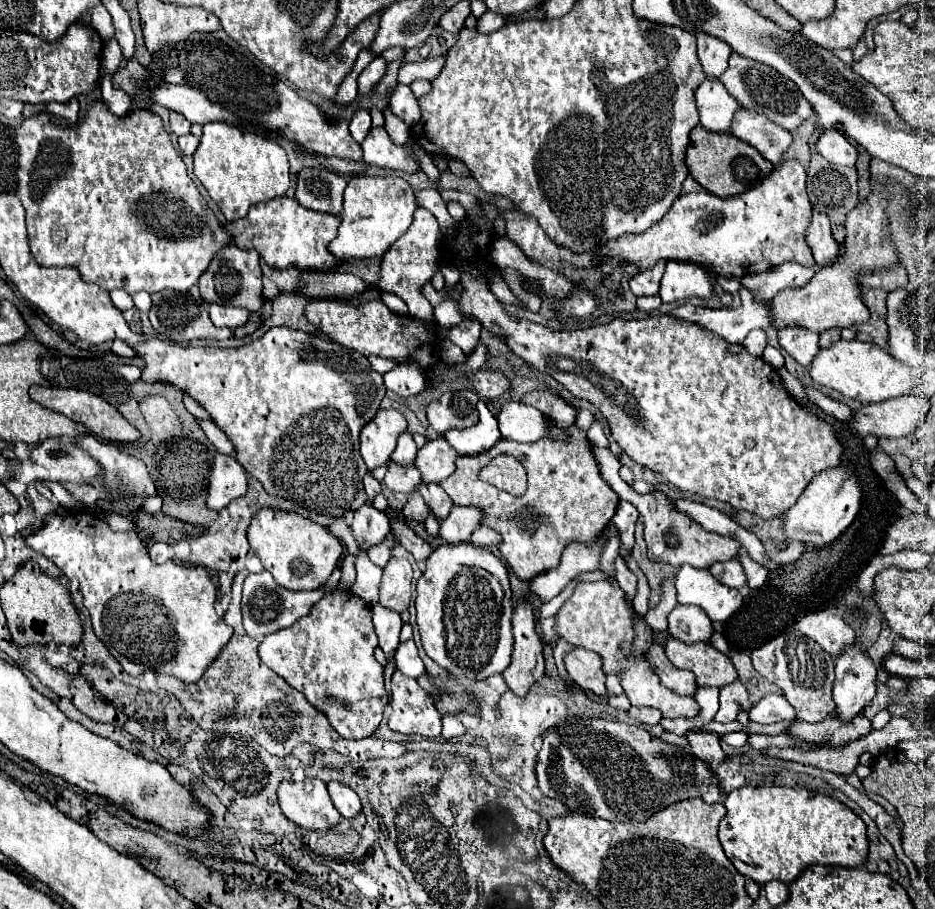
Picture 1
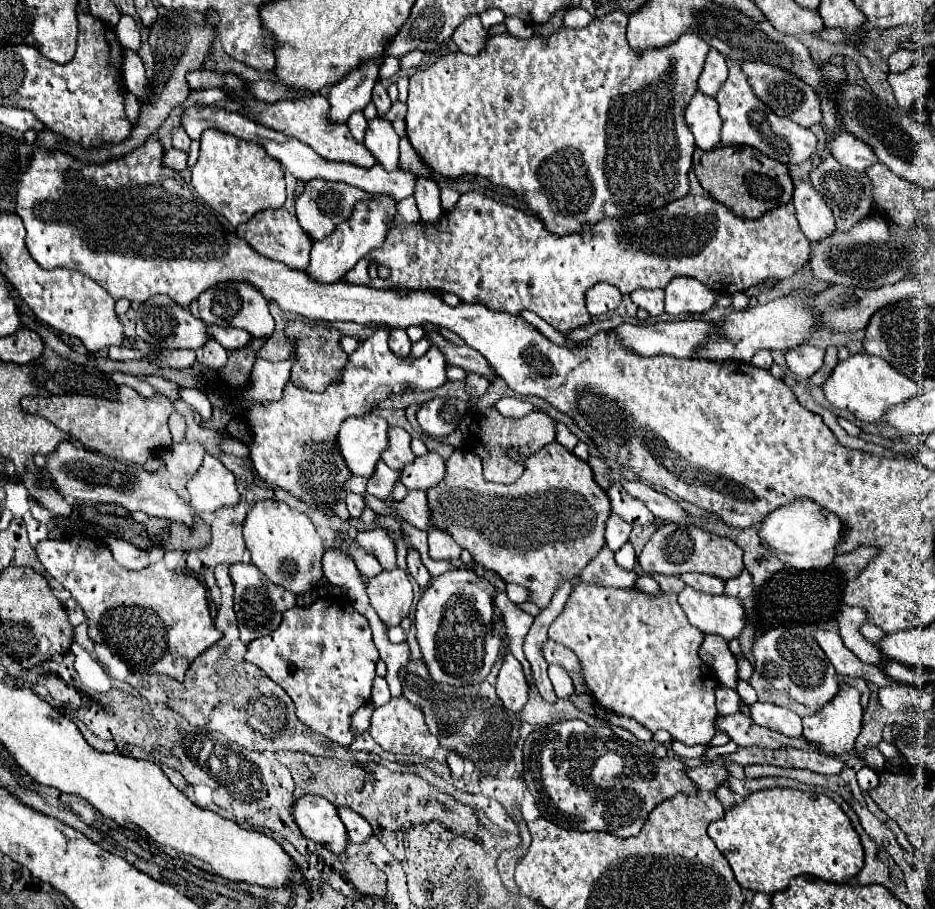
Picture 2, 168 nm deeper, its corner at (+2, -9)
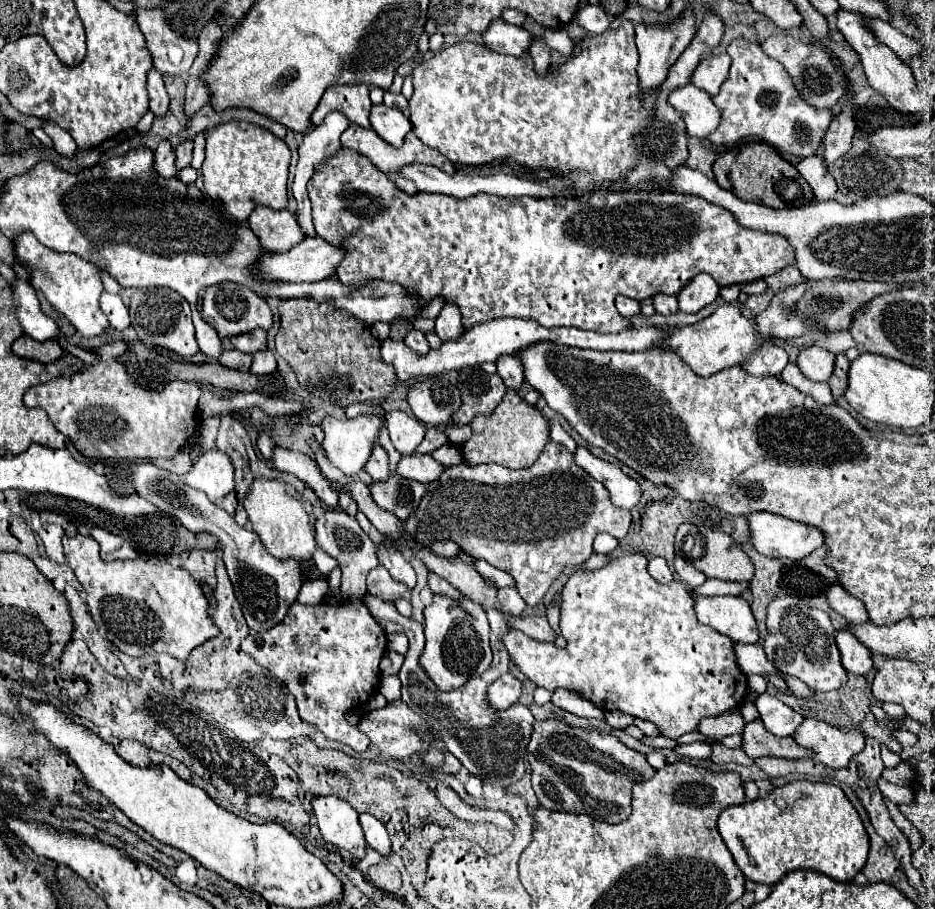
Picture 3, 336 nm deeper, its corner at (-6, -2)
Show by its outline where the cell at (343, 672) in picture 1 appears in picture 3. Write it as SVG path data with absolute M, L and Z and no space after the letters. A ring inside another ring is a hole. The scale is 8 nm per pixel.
M344 601L338 607L320 603L316 607L294 603L284 621L276 627L262 631L262 633L250 633L242 641L242 651L246 651L256 663L272 671L280 681L286 683L286 687L296 697L298 713L304 721L318 727L318 731L332 741L340 741L354 751L366 751L368 749L368 737L358 731L358 727L350 725L344 719L344 713L350 709L356 709L366 703L366 699L376 693L380 685L380 669L378 663L386 651L386 633L376 623L376 619L370 615L364 601Z

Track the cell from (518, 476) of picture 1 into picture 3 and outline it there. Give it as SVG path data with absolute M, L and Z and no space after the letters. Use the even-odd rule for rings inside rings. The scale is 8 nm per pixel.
M508 389L500 405L488 417L476 417L472 421L472 437L462 445L462 457L466 465L480 465L480 463L498 463L506 469L524 469L530 467L538 455L542 453L544 445L548 443L548 421L542 413L528 405L522 395Z

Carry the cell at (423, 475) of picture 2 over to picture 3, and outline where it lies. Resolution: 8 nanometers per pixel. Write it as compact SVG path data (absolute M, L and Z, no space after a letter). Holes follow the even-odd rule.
M418 453L402 457L398 467L396 467L396 473L400 477L420 481L422 485L436 481L442 471L444 471L444 467L438 461L434 461L430 455L418 455Z

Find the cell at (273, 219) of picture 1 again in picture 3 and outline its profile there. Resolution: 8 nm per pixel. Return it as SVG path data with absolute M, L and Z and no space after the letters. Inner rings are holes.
M260 205L252 211L248 223L254 235L258 237L260 245L276 253L286 253L304 239L296 217L286 209L274 211L270 207Z

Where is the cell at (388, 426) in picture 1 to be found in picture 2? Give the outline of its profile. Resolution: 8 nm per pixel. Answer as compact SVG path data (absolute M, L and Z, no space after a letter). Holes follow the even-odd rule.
M376 414L342 422L338 446L352 474L372 476L384 448L388 448L388 428L388 422Z

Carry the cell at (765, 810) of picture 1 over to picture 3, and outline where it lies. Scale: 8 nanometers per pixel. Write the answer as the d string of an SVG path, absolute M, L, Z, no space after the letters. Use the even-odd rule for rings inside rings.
M792 781L776 787L768 797L728 807L718 817L718 831L742 873L754 883L764 885L774 885L784 873L796 869L814 869L836 881L848 883L856 877L856 873L862 871L868 857L868 835L858 817L858 811L844 795L844 791L832 783ZM780 799L784 801L784 807L778 805Z

